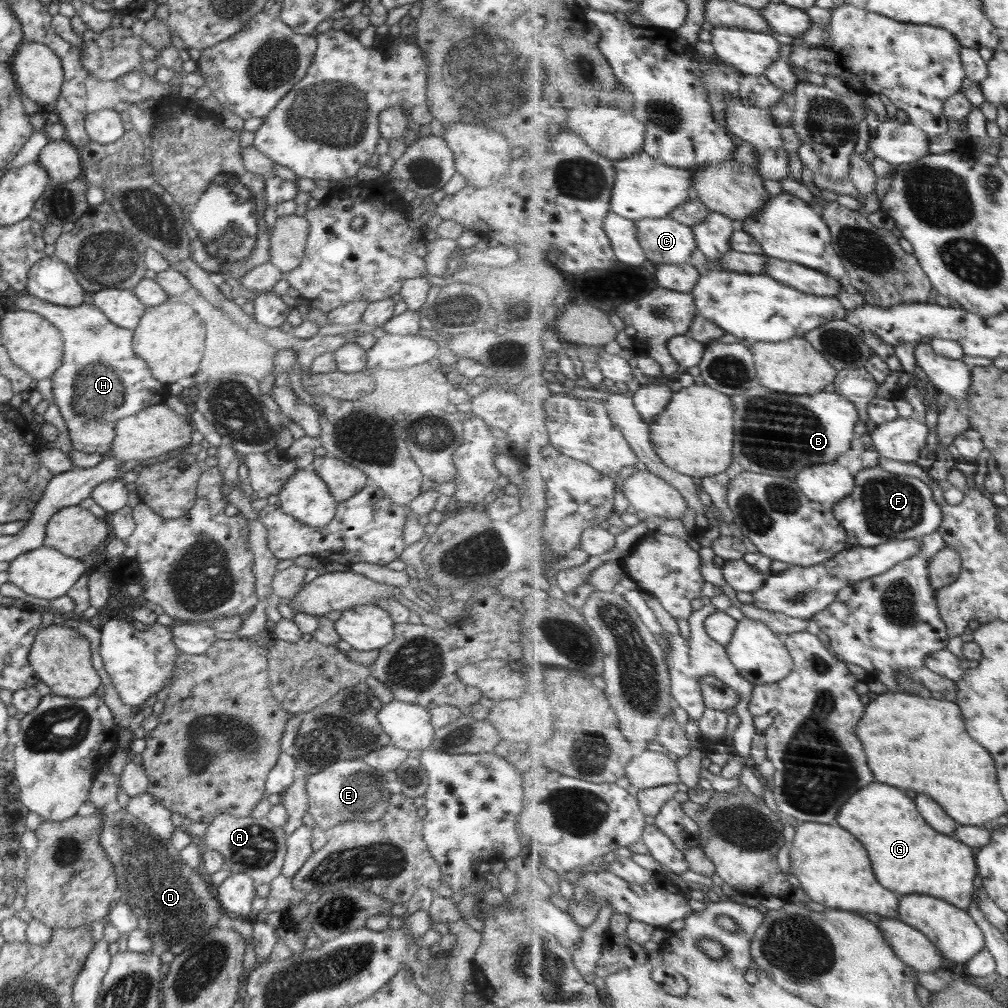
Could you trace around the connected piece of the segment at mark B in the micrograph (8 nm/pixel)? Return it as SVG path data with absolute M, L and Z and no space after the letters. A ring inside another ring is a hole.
M759 384L741 395L732 395L735 401L735 462L722 476L705 477L704 489L722 512L726 524L735 524L728 497L731 482L743 472L779 474L796 479L806 468L837 461L852 447L860 422L856 403L837 391L815 395L794 395Z

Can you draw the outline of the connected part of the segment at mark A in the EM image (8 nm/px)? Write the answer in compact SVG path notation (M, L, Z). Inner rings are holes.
M224 813L212 819L212 822L207 825L202 839L209 848L217 850L222 854L225 867L230 868L232 873L244 873L251 876L257 884L264 883L271 885L272 880L281 874L284 857L286 856L286 837L287 834L284 832L283 827L272 824L266 817L255 818L251 815L237 817Z

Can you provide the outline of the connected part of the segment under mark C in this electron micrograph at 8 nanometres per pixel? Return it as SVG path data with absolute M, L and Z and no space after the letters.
M671 216L636 221L636 225L640 242L654 262L686 263L699 248L695 229Z

